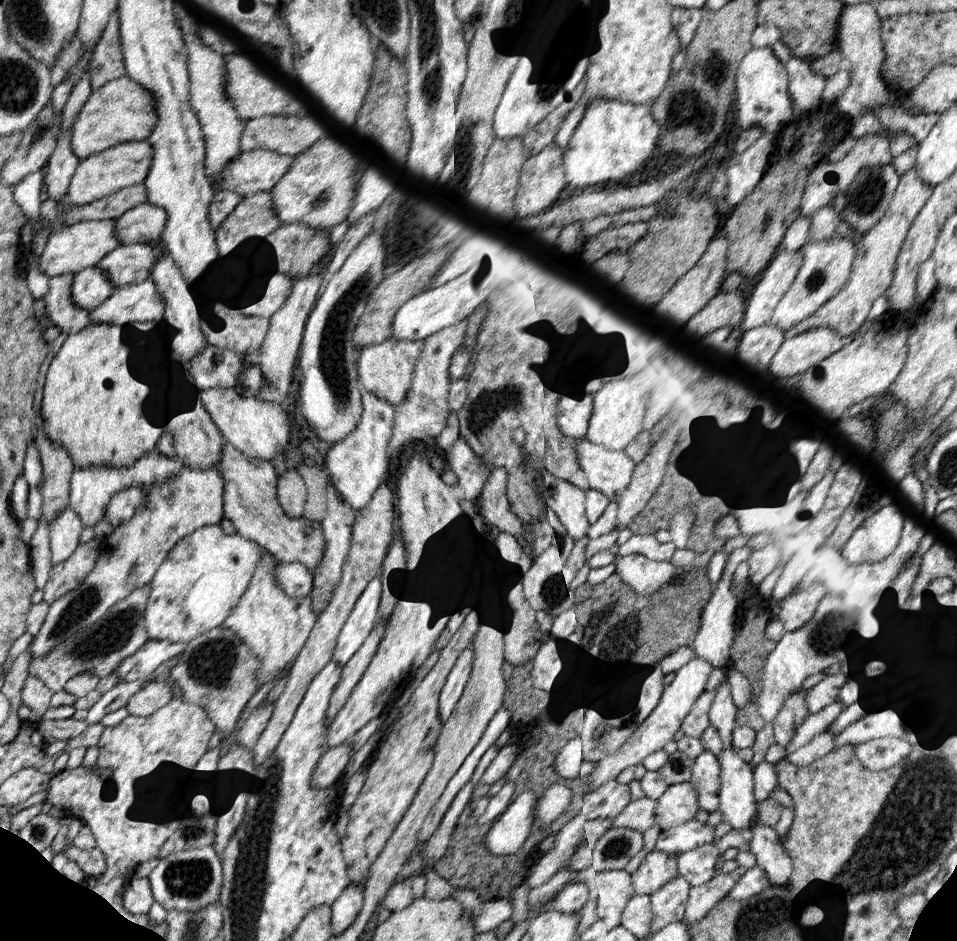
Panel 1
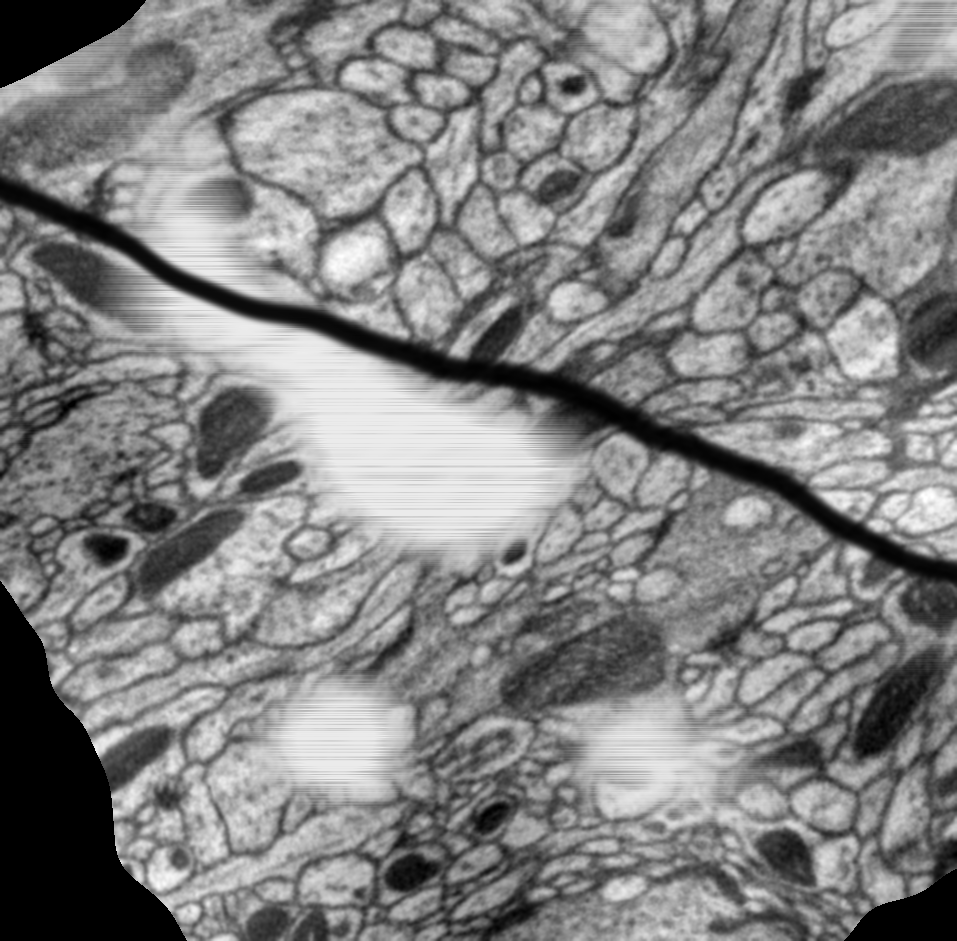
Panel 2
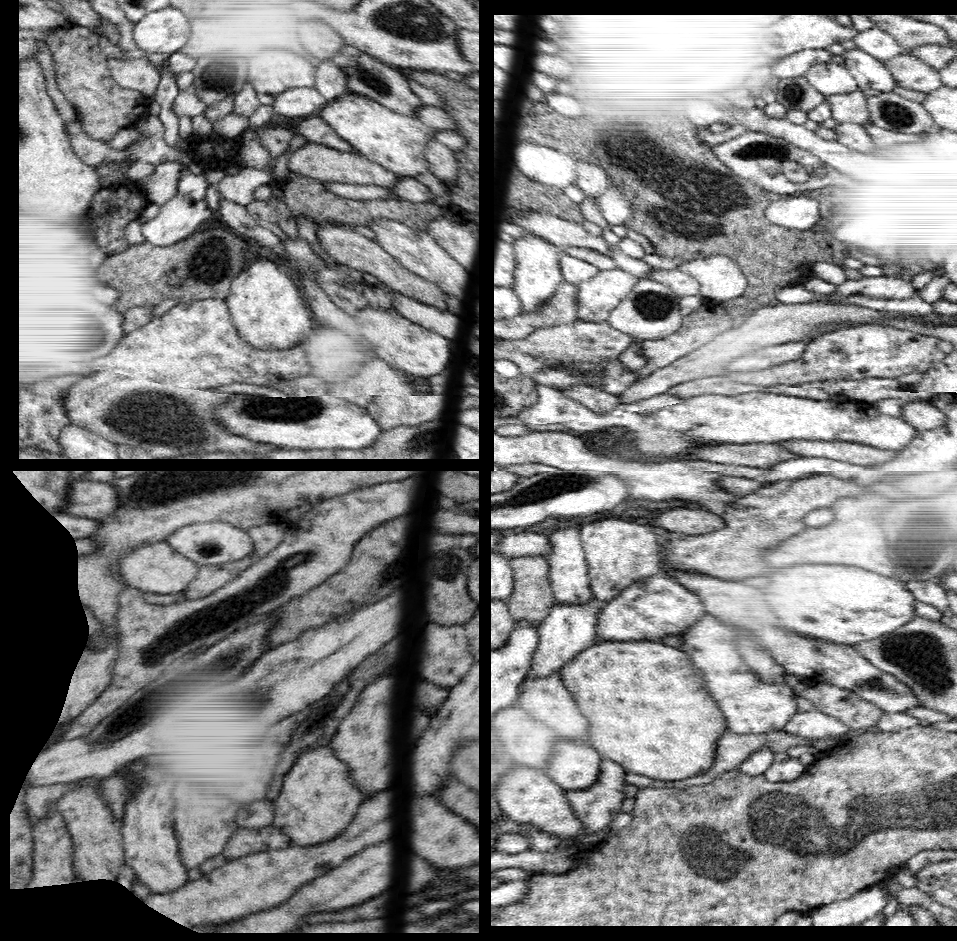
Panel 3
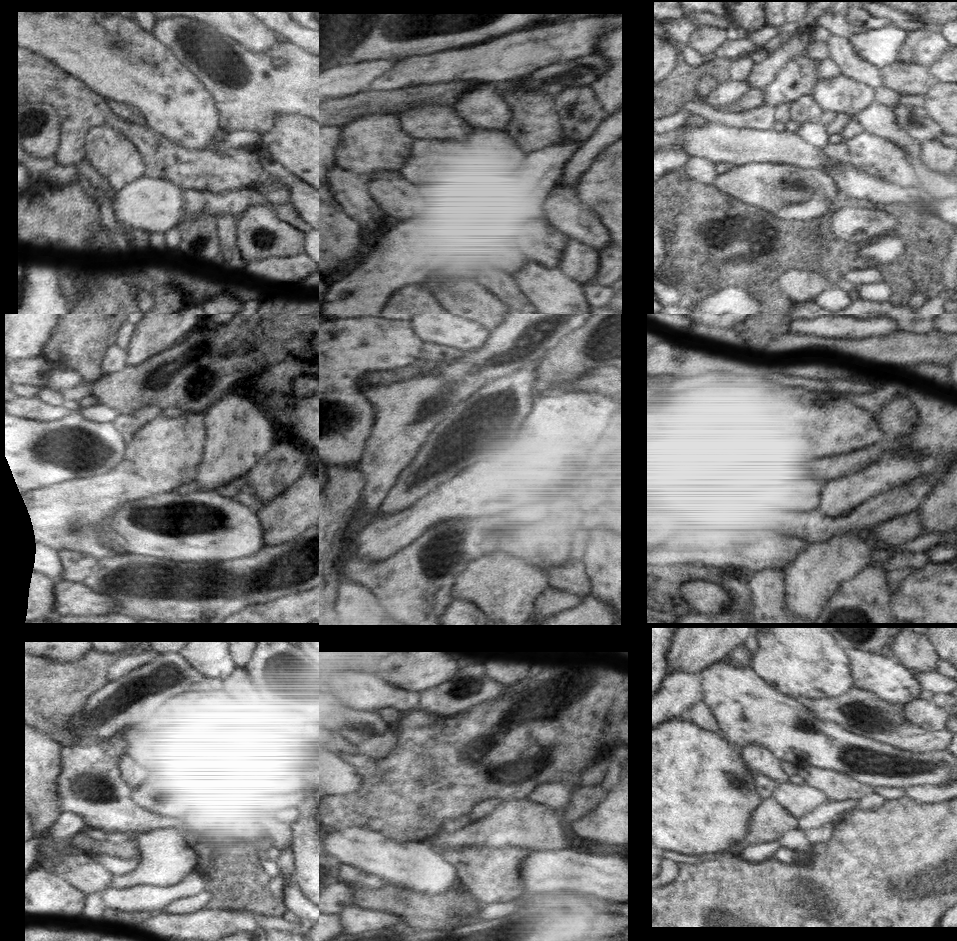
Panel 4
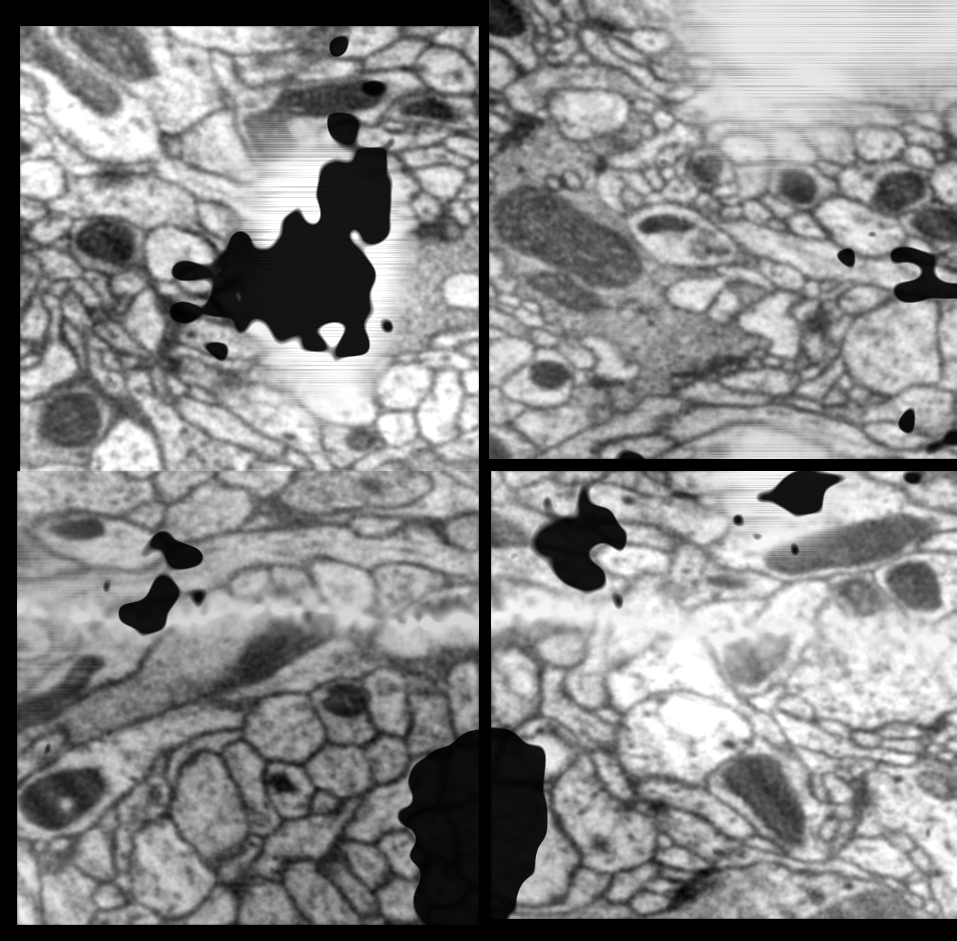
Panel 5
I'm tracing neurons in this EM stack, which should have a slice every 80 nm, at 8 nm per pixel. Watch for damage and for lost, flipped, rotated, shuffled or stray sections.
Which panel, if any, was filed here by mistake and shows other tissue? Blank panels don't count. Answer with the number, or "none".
none

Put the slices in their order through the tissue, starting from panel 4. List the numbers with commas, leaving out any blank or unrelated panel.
4, 1, 3, 5, 2

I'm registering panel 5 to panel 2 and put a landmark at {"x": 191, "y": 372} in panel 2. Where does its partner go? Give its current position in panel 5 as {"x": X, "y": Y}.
{"x": 766, "y": 702}

